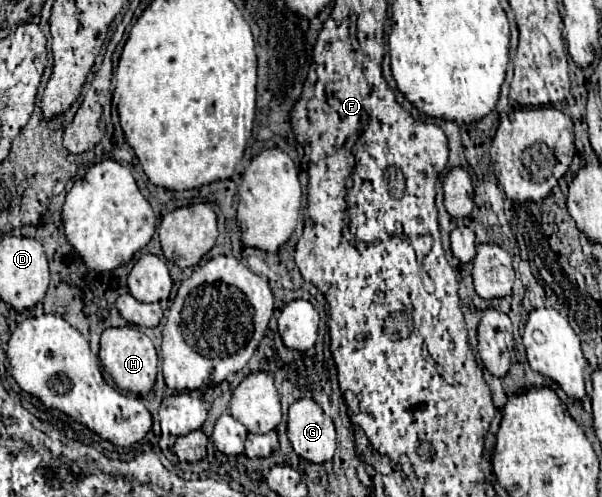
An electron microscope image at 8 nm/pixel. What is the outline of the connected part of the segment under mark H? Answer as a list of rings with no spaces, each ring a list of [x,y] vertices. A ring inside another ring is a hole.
[[[133,326],[107,328],[101,334],[99,360],[101,360],[103,368],[105,368],[105,372],[125,392],[147,394],[155,384],[155,376],[157,376],[157,352],[155,352],[155,346],[143,332],[139,332]]]

